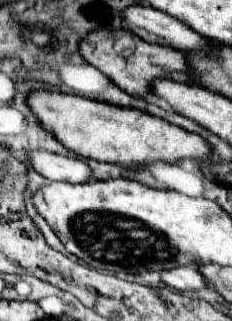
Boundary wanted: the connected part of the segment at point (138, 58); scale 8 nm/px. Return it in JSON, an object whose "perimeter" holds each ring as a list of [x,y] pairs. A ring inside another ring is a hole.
{"perimeter":[[[124,29],[92,31],[92,35],[86,35],[78,43],[78,51],[86,63],[90,63],[98,71],[102,71],[108,79],[112,79],[112,83],[116,87],[120,87],[122,91],[126,91],[128,95],[134,95],[134,97],[146,97],[150,93],[152,81],[158,77],[168,77],[168,79],[192,83],[192,79],[190,79],[192,71],[188,67],[184,53],[180,53],[172,47],[166,47],[166,45],[156,45],[156,43],[152,45],[152,43],[148,43],[148,41],[144,41]]]}

